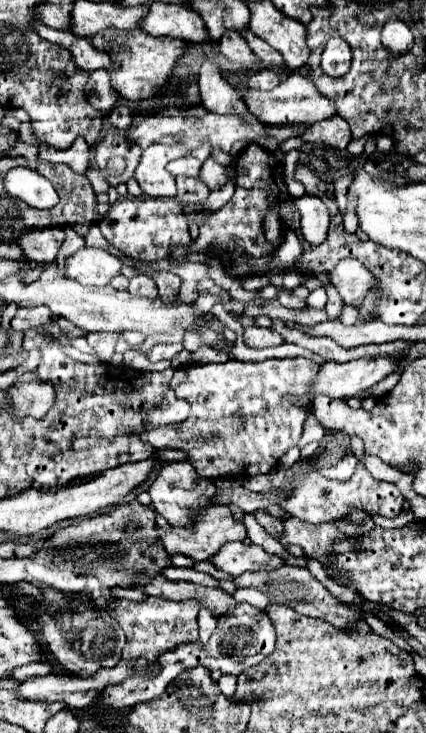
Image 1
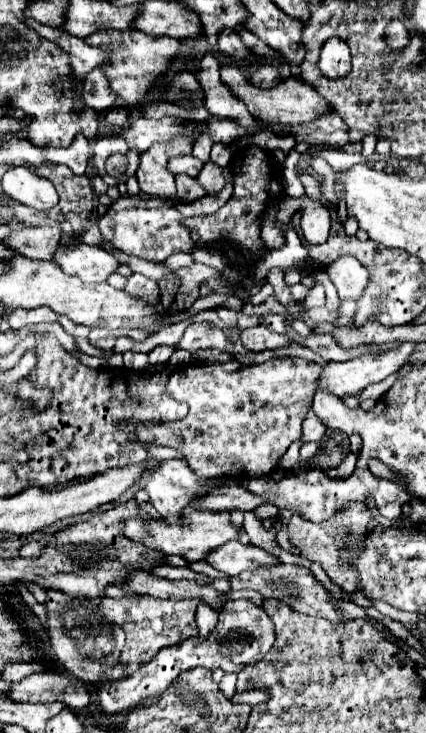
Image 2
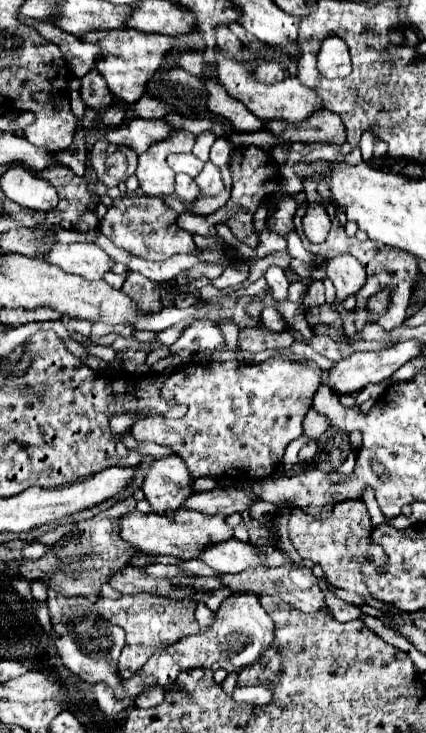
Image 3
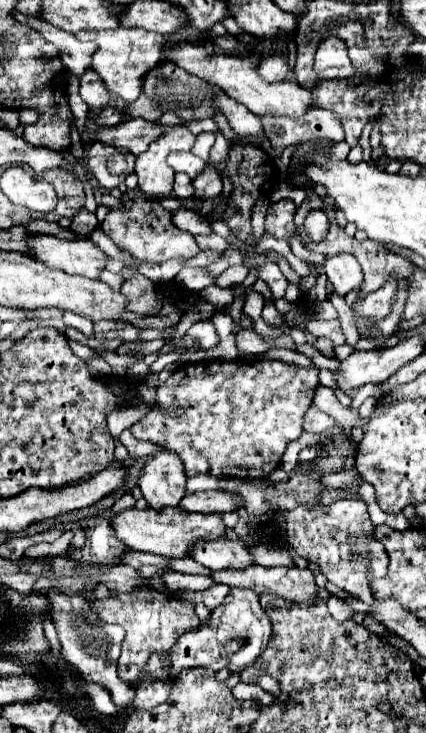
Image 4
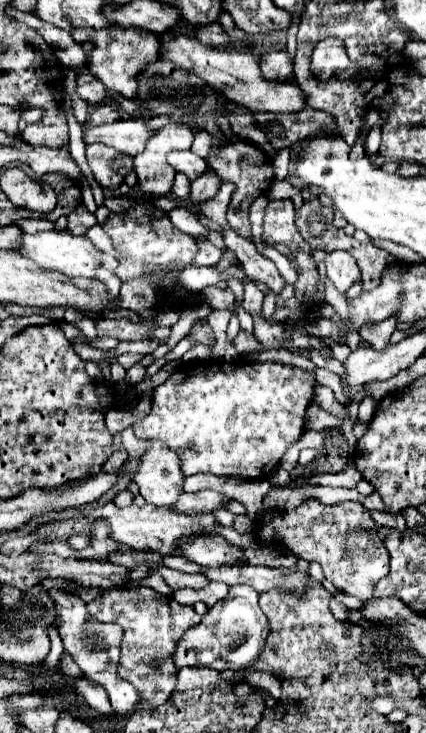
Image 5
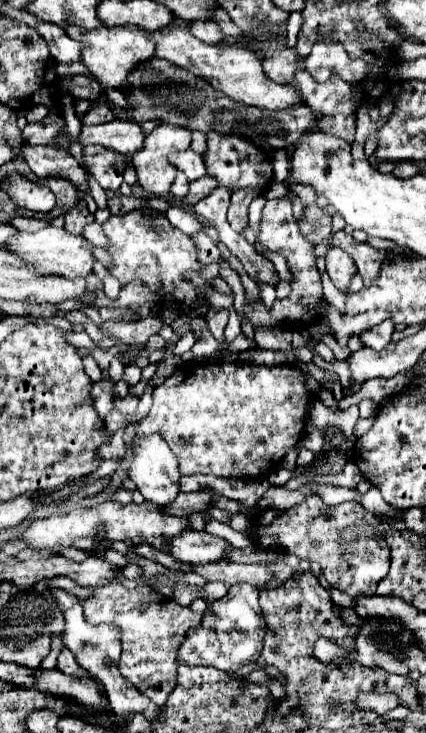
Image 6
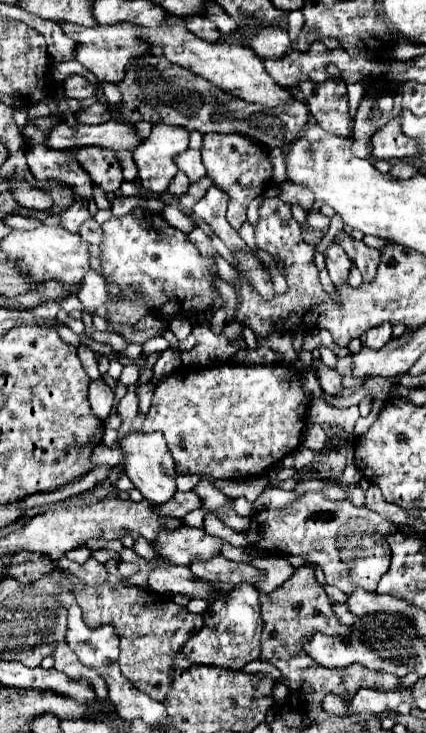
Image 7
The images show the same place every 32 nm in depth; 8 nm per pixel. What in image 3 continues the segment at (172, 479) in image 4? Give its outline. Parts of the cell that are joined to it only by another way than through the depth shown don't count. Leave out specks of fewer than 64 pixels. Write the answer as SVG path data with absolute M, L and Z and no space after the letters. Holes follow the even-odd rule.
M178 456L156 460L144 480L146 500L158 514L168 510L180 510L184 502L194 494L194 478L188 474L186 464Z

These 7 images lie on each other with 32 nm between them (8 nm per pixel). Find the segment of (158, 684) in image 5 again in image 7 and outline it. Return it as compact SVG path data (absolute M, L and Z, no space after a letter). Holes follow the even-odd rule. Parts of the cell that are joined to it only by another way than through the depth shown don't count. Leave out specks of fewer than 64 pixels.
M74 580L78 592L76 600L84 610L84 622L88 626L112 624L120 634L120 670L124 678L128 678L138 690L154 696L158 702L164 702L166 688L166 674L174 674L174 664L170 664L170 656L174 656L190 634L202 628L202 616L188 612L184 606L178 606L172 598L162 594L152 594L152 590L140 586L126 586L106 582L98 588L82 586ZM142 644L142 646L140 646ZM144 654L144 656L142 656ZM168 658L168 660L166 660ZM168 662L168 664L166 664ZM154 692L154 694L152 694Z

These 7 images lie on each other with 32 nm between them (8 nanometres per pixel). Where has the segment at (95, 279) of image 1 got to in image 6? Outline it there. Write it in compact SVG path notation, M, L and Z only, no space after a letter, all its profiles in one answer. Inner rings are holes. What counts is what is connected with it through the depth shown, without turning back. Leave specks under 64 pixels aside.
M54 226L42 228L34 234L18 232L16 238L12 238L12 242L8 244L8 250L18 254L20 258L32 262L38 272L60 274L60 276L72 278L72 280L92 274L94 272L94 262L96 262L96 256L92 252L92 244L86 238L74 236L74 234L66 232L64 228L54 228Z

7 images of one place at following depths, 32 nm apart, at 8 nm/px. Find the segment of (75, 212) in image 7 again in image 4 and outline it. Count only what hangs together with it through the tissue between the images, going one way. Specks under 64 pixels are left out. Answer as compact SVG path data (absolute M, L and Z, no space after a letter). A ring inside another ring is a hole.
M80 210L80 212L72 218L72 226L70 226L70 230L76 232L76 234L86 236L86 234L90 234L96 226L98 226L96 214L92 214L92 212L88 212L88 210Z

